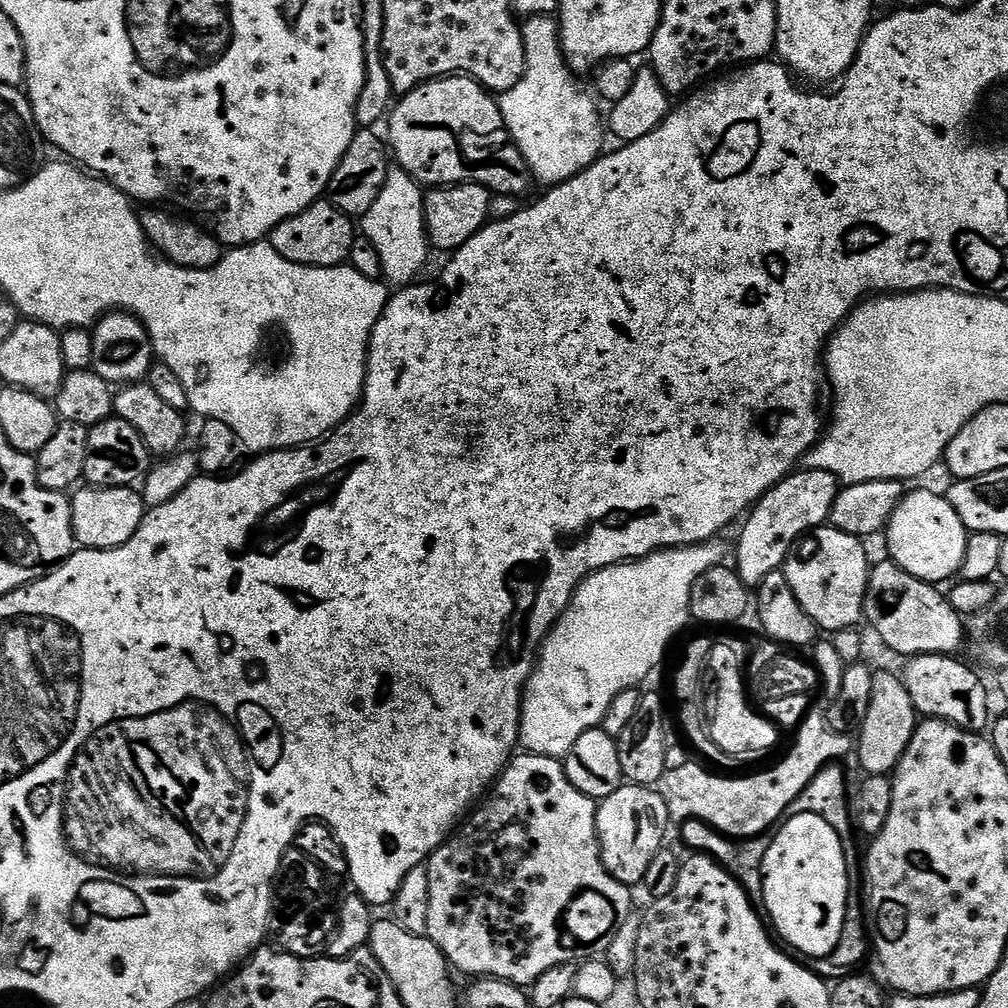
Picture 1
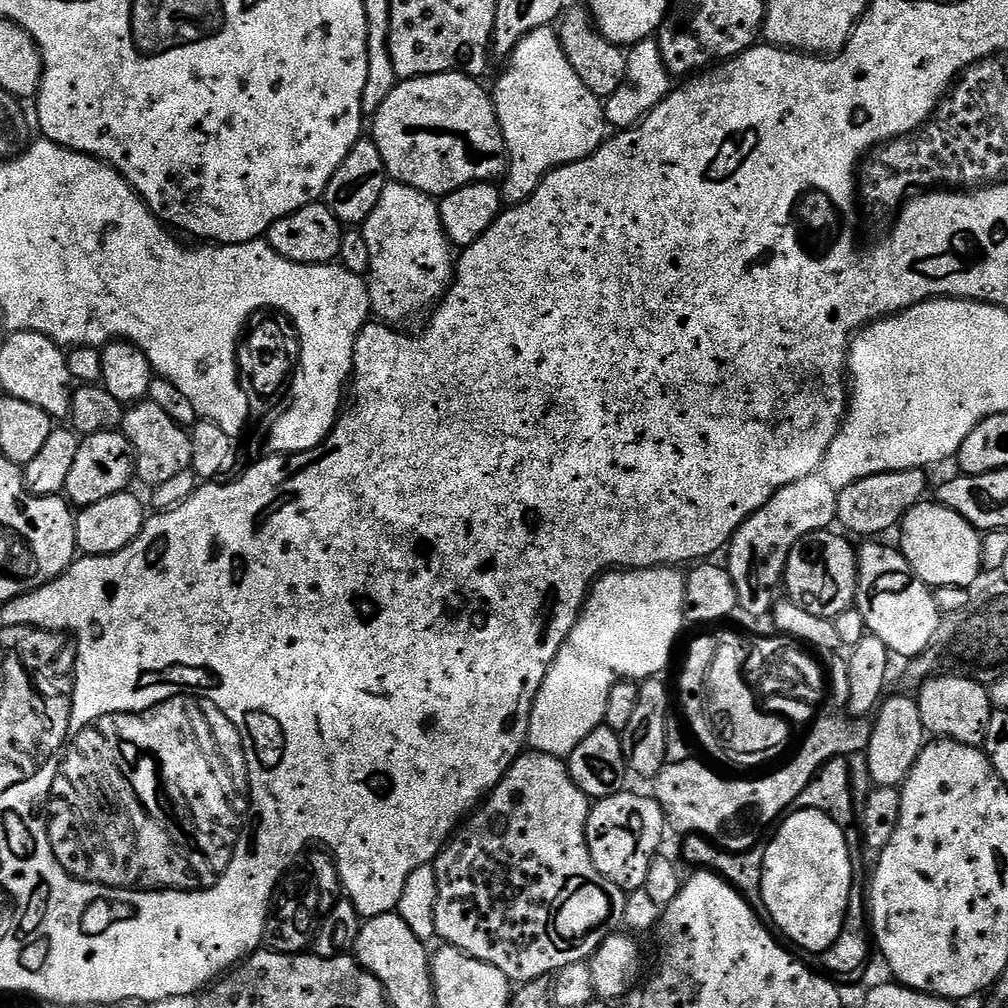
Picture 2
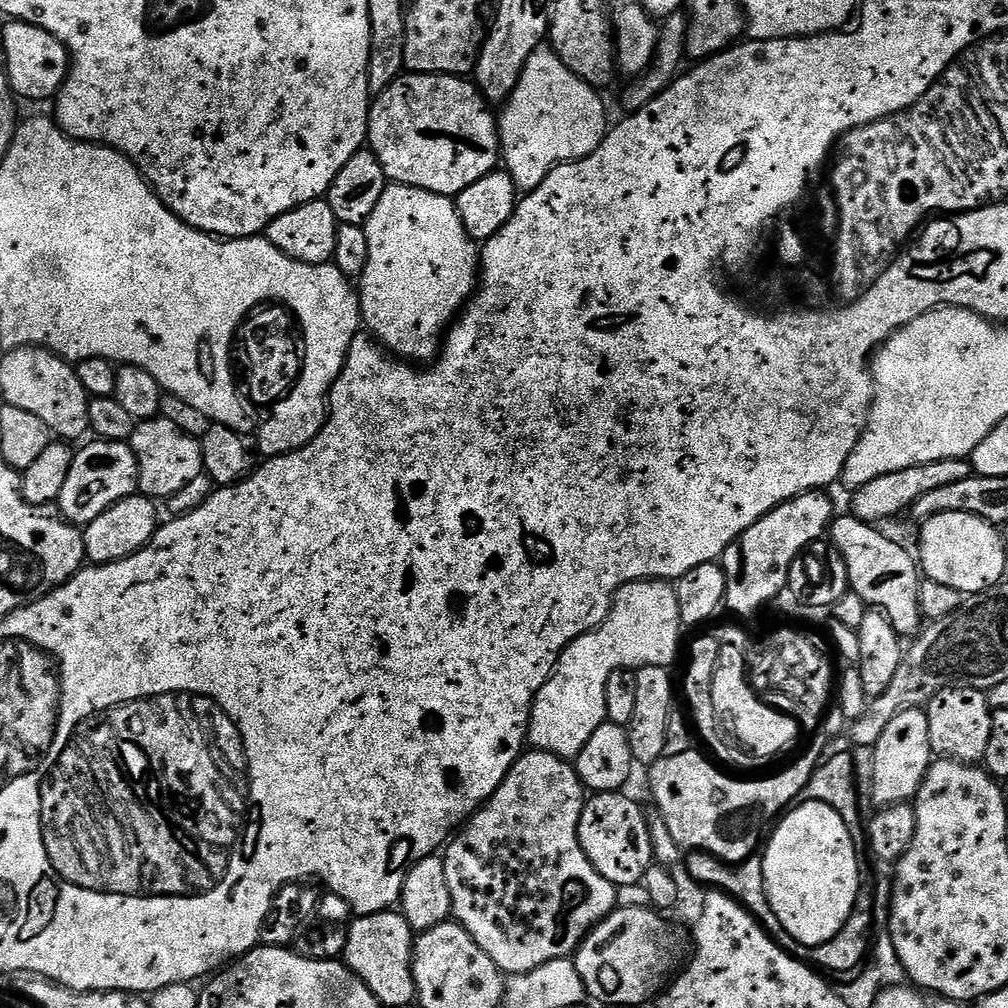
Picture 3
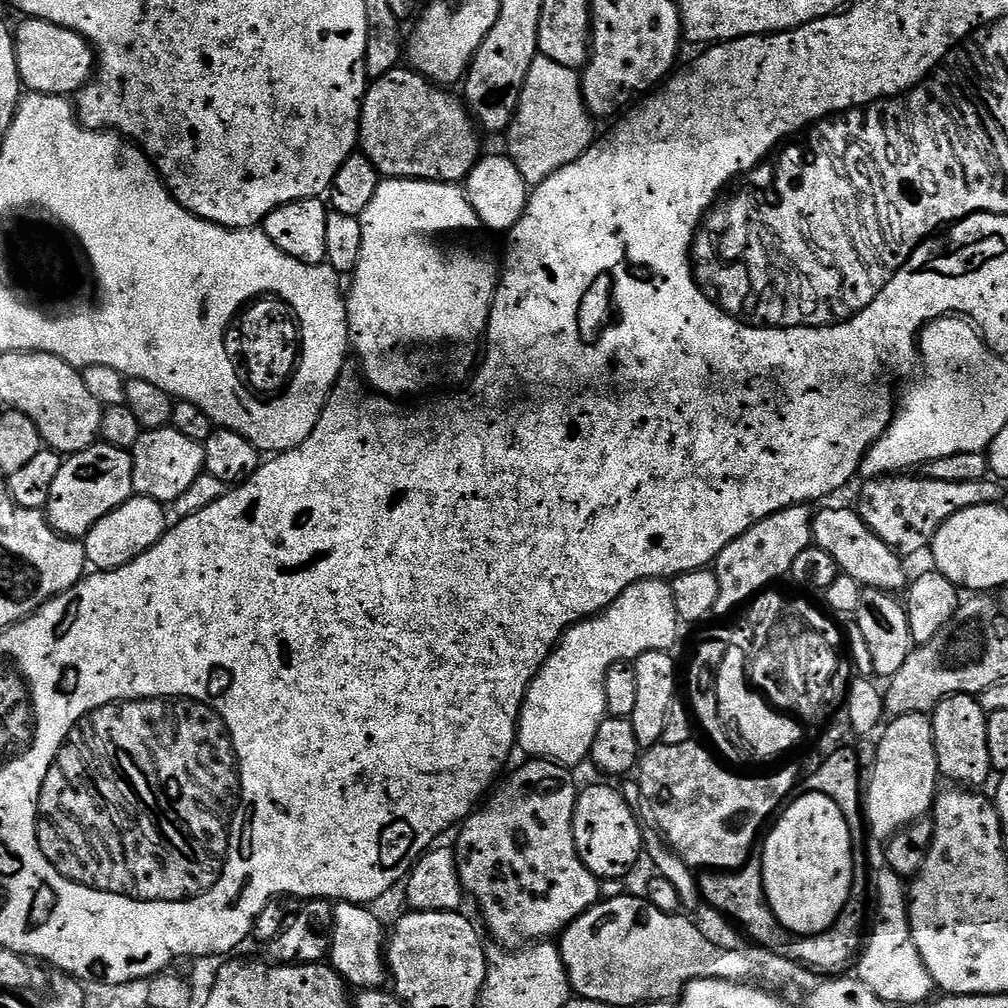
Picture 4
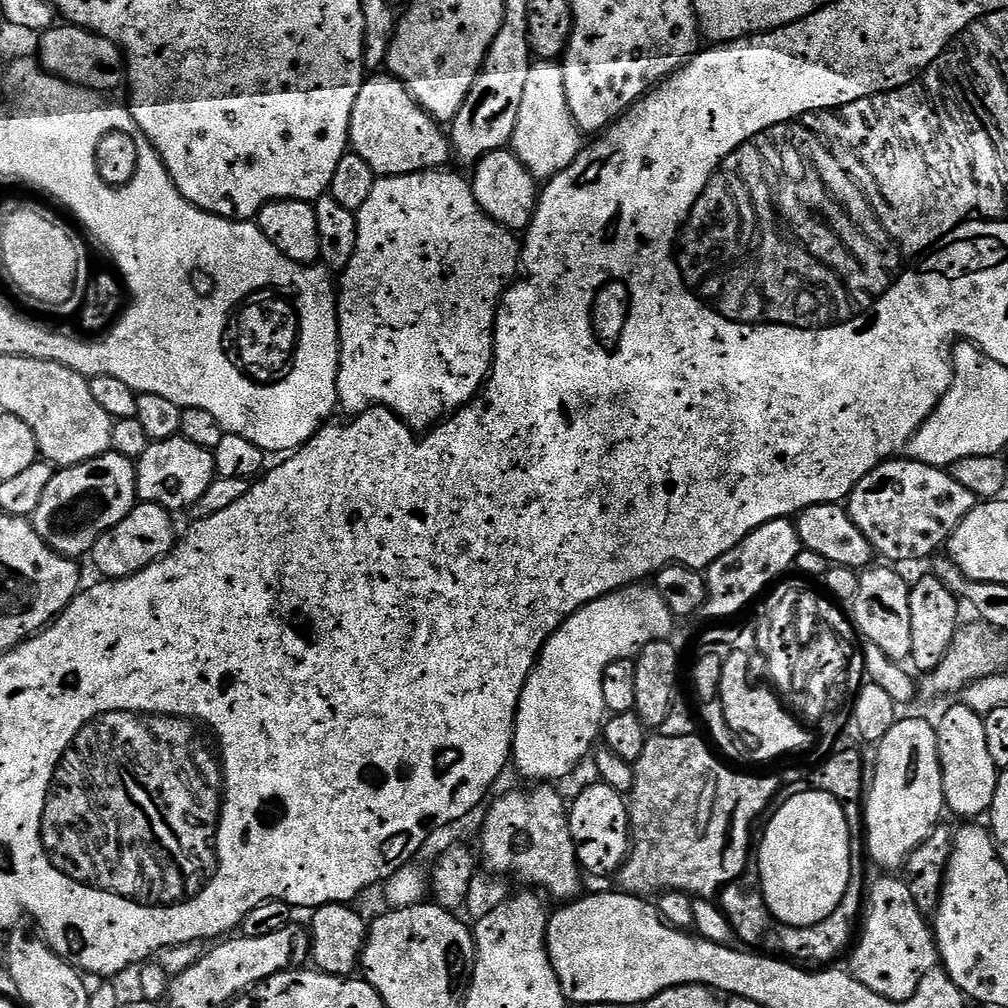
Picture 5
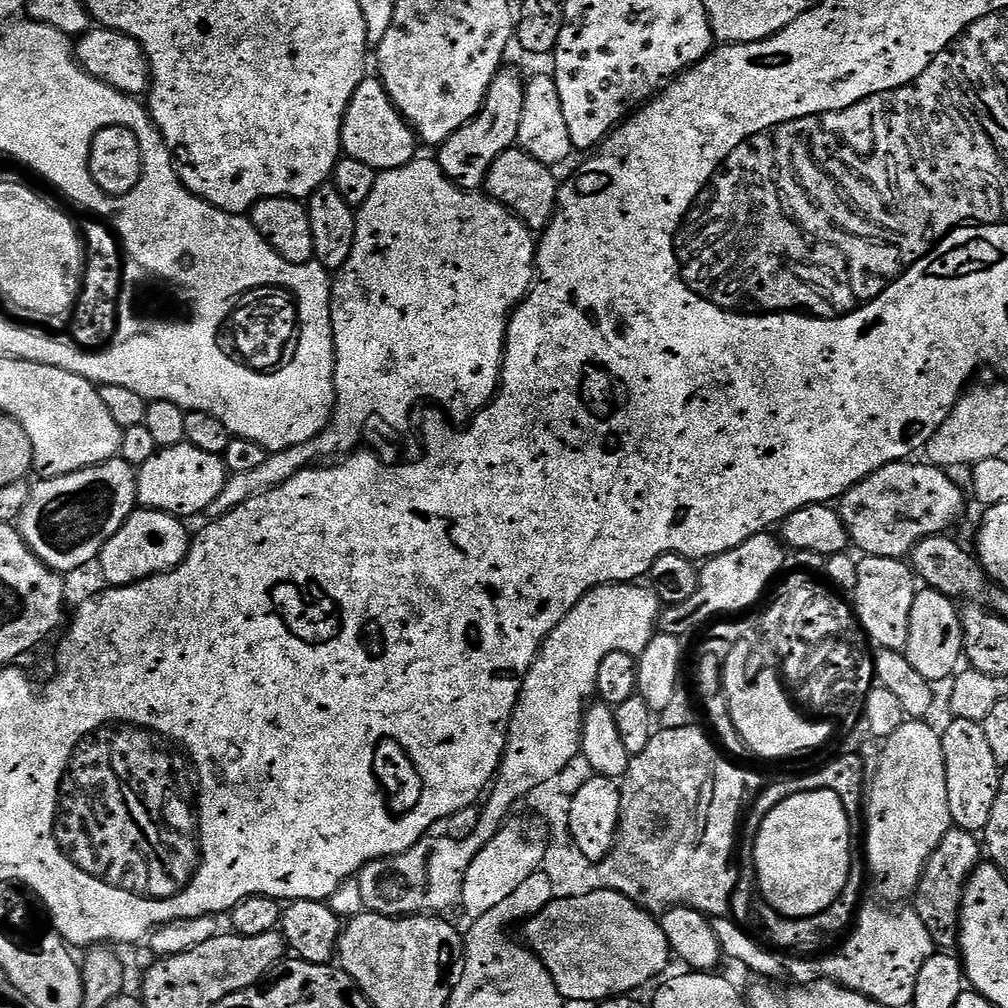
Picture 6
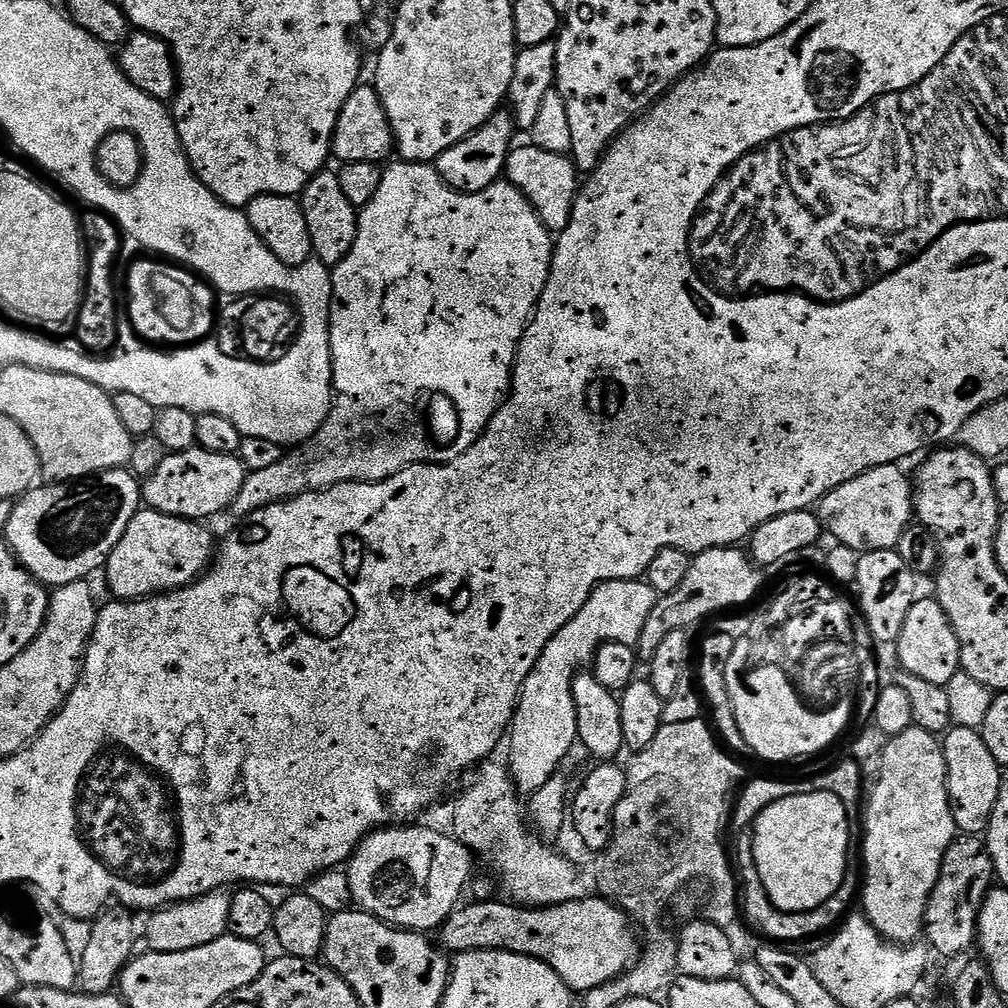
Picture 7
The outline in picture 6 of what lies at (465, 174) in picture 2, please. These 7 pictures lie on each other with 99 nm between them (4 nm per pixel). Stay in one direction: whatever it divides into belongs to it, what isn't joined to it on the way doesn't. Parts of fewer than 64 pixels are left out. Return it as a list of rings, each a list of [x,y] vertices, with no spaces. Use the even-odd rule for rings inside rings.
[[[365,78],[358,90],[354,90],[354,98],[350,98],[350,106],[344,115],[344,125],[340,131],[343,155],[358,162],[366,162],[366,166],[381,173],[401,168],[417,159],[416,144],[418,145],[416,133],[388,97],[383,84],[379,79]]]

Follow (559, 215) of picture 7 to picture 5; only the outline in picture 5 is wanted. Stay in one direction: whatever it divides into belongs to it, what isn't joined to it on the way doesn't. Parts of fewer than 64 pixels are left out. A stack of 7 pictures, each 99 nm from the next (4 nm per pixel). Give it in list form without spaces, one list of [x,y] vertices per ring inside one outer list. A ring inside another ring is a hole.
[[[499,148],[496,152],[483,156],[471,172],[472,193],[478,206],[482,206],[482,210],[490,218],[494,218],[494,222],[498,222],[509,232],[523,233],[534,218],[538,199],[538,181],[530,169],[518,159],[515,152]]]

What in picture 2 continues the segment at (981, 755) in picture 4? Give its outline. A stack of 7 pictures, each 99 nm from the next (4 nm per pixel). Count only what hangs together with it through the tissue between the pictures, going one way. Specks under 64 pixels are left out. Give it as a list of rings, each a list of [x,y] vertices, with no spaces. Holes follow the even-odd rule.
[[[937,674],[919,685],[918,692],[920,692],[920,696],[917,695],[915,701],[920,711],[925,733],[936,738],[956,740],[960,744],[983,745],[986,738],[986,726],[990,726],[990,718],[994,709],[992,700],[988,697],[988,689],[979,679],[969,678],[964,674]]]

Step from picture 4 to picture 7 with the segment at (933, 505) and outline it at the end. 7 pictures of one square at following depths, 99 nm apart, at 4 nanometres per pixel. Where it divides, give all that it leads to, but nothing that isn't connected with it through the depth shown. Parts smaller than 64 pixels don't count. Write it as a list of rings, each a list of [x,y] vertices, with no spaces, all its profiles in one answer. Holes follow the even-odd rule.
[[[883,464],[866,470],[850,482],[827,492],[818,501],[820,527],[833,536],[835,543],[863,554],[895,549],[898,538],[913,523],[912,494],[914,484],[899,472],[896,464]]]

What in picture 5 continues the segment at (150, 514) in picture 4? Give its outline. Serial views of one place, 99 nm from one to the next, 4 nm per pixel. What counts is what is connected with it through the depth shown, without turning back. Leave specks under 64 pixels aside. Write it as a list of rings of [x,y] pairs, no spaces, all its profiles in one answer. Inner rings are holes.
[[[137,503],[118,526],[106,530],[102,538],[92,547],[90,561],[101,573],[101,577],[109,580],[121,580],[127,576],[138,574],[146,570],[154,561],[161,560],[162,557],[171,552],[178,539],[178,531],[172,525],[173,513],[157,504]]]

